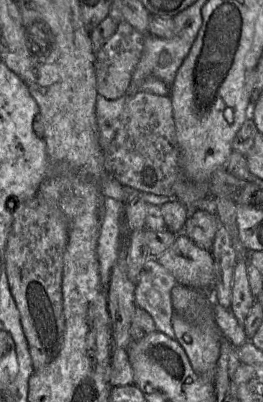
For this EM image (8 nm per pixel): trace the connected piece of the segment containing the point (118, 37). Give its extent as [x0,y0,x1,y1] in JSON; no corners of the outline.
[95,21,144,100]

